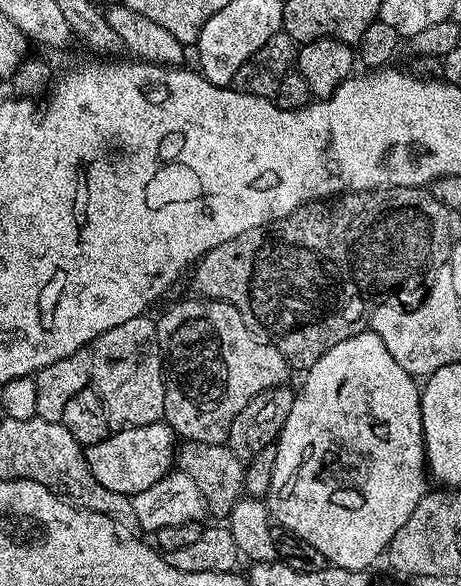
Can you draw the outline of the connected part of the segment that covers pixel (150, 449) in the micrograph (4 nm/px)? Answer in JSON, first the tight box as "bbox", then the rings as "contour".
{"bbox":[84,422,178,497],"contour":[[[167,422],[113,431],[102,442],[87,445],[84,454],[90,474],[94,474],[94,478],[106,486],[106,490],[118,490],[118,494],[131,497],[154,486],[158,478],[173,471],[177,456],[178,437]]]}

